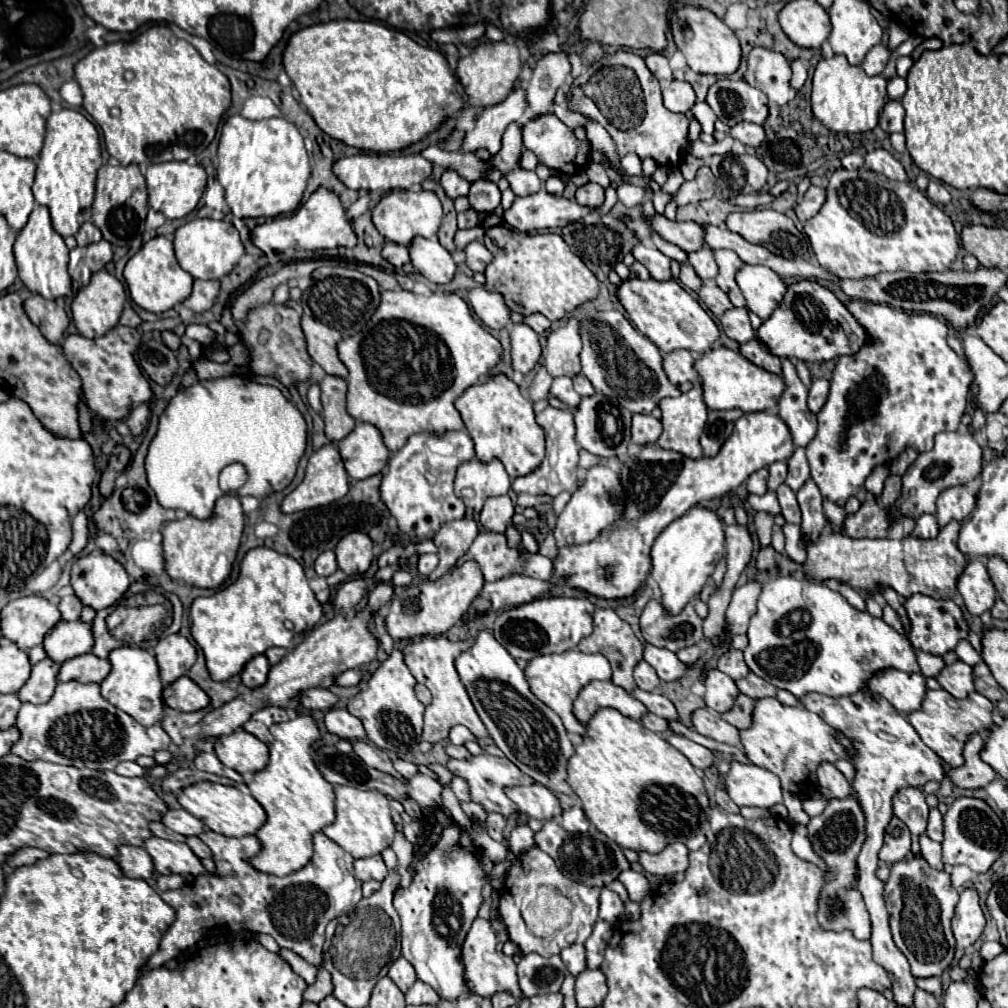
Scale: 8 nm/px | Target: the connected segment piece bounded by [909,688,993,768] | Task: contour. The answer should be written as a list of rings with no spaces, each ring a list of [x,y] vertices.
[[[943,688],[927,690],[921,708],[909,714],[909,722],[915,728],[915,732],[921,736],[921,740],[941,756],[947,768],[957,768],[963,764],[963,746],[969,740],[969,736],[993,728],[991,710],[993,704],[979,692],[971,692],[967,698],[957,700]]]

